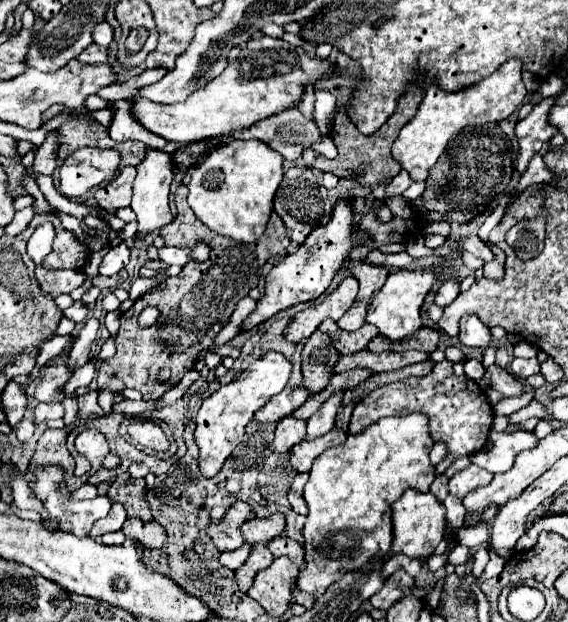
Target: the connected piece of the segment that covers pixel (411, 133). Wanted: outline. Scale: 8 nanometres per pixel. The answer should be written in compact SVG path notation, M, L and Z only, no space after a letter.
M510 59L502 63L490 77L482 79L472 87L466 87L460 93L444 93L436 85L428 87L416 115L400 129L400 135L396 137L396 143L392 145L390 151L392 159L398 161L404 171L408 171L412 181L424 181L430 167L444 153L444 145L448 145L448 141L456 137L466 125L490 123L490 121L498 123L510 117L522 105L526 89L520 73L522 73L520 59Z

